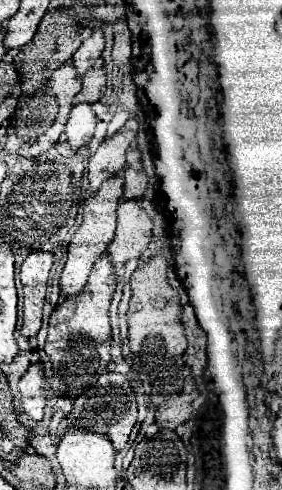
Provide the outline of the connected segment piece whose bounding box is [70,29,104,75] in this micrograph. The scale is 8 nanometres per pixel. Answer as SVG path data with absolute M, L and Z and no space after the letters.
M94 29L94 33L74 53L70 63L76 67L78 75L84 75L88 69L98 65L102 51L104 51L104 31L102 29Z

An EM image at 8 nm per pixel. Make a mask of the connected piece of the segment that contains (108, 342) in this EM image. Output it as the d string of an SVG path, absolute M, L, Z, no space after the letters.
M106 257L98 259L98 289L92 293L78 293L76 297L64 299L50 317L48 323L48 339L46 339L46 353L52 359L54 377L48 381L48 387L68 399L80 397L84 389L96 385L98 377L106 371L110 361L112 349L112 325L110 325L110 301L116 291L114 279L114 265Z

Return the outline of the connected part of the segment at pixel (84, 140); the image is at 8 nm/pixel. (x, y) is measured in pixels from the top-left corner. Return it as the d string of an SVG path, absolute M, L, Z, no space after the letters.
M80 103L72 109L70 119L66 123L66 135L72 149L80 149L88 145L96 127L96 115L92 111L92 103Z

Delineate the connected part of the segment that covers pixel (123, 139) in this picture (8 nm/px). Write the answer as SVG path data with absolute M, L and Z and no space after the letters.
M130 117L120 131L116 131L112 137L100 143L98 151L90 157L88 163L88 179L90 179L90 191L98 191L100 183L108 177L118 175L124 169L126 163L126 149L134 143L138 133L138 119Z

